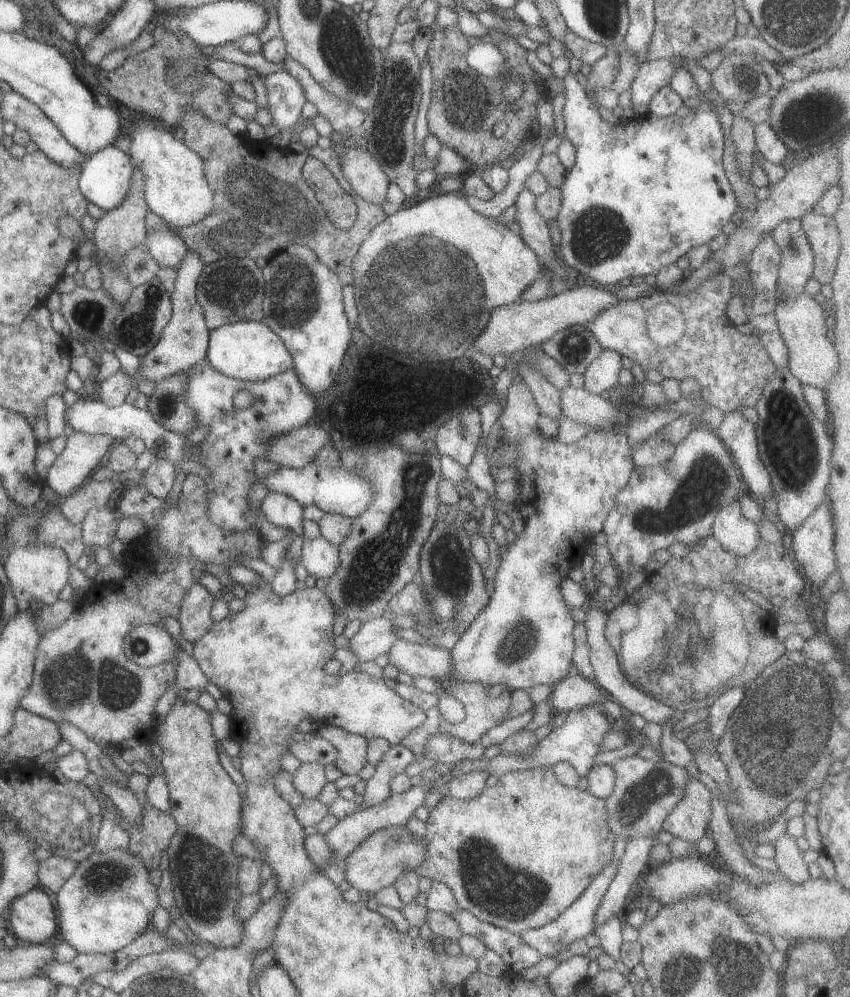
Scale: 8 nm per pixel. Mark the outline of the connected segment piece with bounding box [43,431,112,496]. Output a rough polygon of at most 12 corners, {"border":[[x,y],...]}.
{"border":[[73,431],[45,473],[59,496],[97,468],[107,435]]}

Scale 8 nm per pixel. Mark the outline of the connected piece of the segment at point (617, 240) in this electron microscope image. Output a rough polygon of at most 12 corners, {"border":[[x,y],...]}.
{"border":[[574,74],[559,251],[653,276],[738,206],[705,108],[611,121]]}

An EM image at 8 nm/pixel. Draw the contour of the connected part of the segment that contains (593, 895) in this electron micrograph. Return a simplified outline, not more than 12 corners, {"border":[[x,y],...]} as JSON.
{"border":[[618,862],[591,878],[575,902],[519,940],[542,958],[592,933]]}

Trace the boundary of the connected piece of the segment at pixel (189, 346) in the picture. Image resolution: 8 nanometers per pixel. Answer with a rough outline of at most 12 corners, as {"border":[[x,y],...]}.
{"border":[[203,263],[176,268],[171,314],[136,376],[152,383],[203,360],[209,329],[197,303]]}

